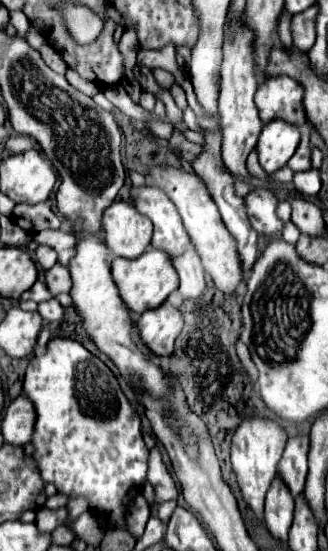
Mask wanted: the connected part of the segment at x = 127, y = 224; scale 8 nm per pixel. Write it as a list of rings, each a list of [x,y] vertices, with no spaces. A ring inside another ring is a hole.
[[[116,200],[102,216],[106,246],[114,256],[138,258],[150,246],[152,222],[144,218],[132,204]]]

